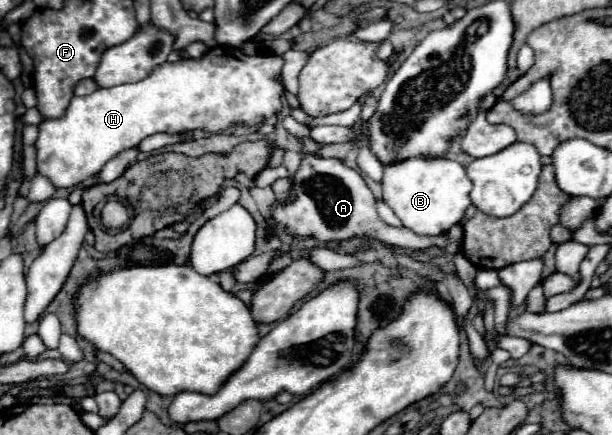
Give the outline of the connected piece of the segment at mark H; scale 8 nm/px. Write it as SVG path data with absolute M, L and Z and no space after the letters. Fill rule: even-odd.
M212 47L200 59L180 59L176 63L158 65L144 81L130 85L116 85L110 89L96 89L90 95L74 97L66 115L60 119L50 119L40 123L40 135L36 141L36 161L38 173L46 175L56 187L76 187L84 179L94 177L106 161L122 153L124 149L136 147L144 137L154 133L180 135L186 131L206 131L220 133L230 125L256 127L264 119L278 115L282 111L282 83L278 81L284 59L272 53L234 57L224 51L224 47Z

